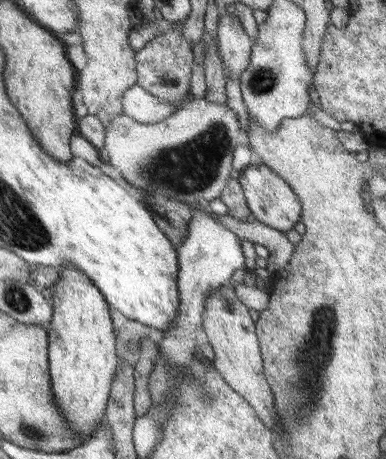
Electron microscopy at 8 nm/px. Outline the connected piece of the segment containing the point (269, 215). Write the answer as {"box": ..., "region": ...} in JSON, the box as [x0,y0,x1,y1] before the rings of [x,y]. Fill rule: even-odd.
{"box":[239,160,303,232],"region":[[[256,160],[240,171],[239,182],[244,188],[244,196],[248,200],[253,219],[281,232],[289,231],[296,223],[300,223],[303,216],[300,197],[292,186],[269,166]]]}

